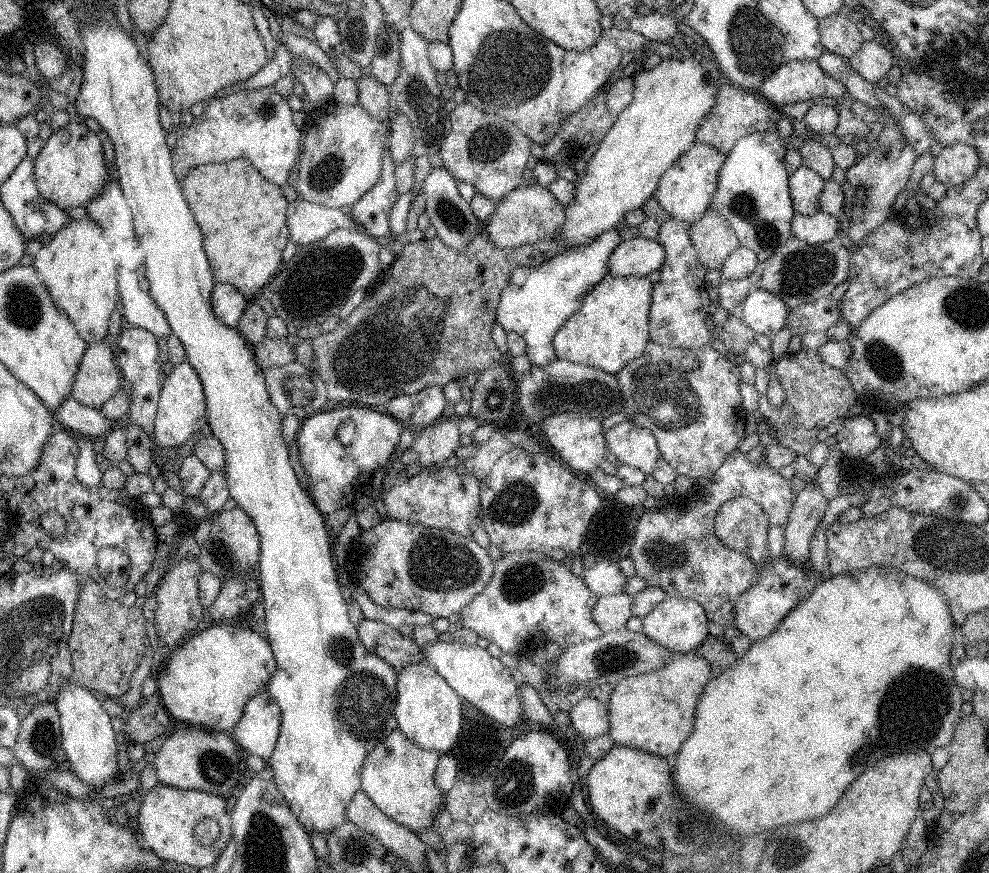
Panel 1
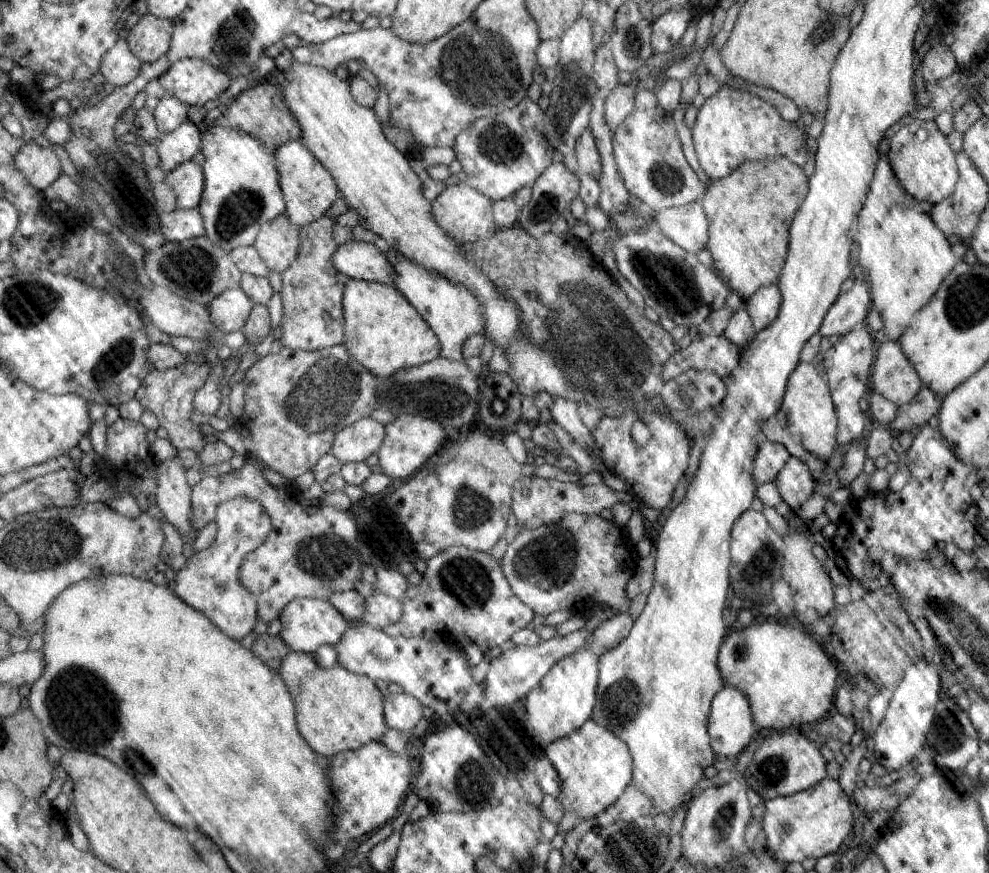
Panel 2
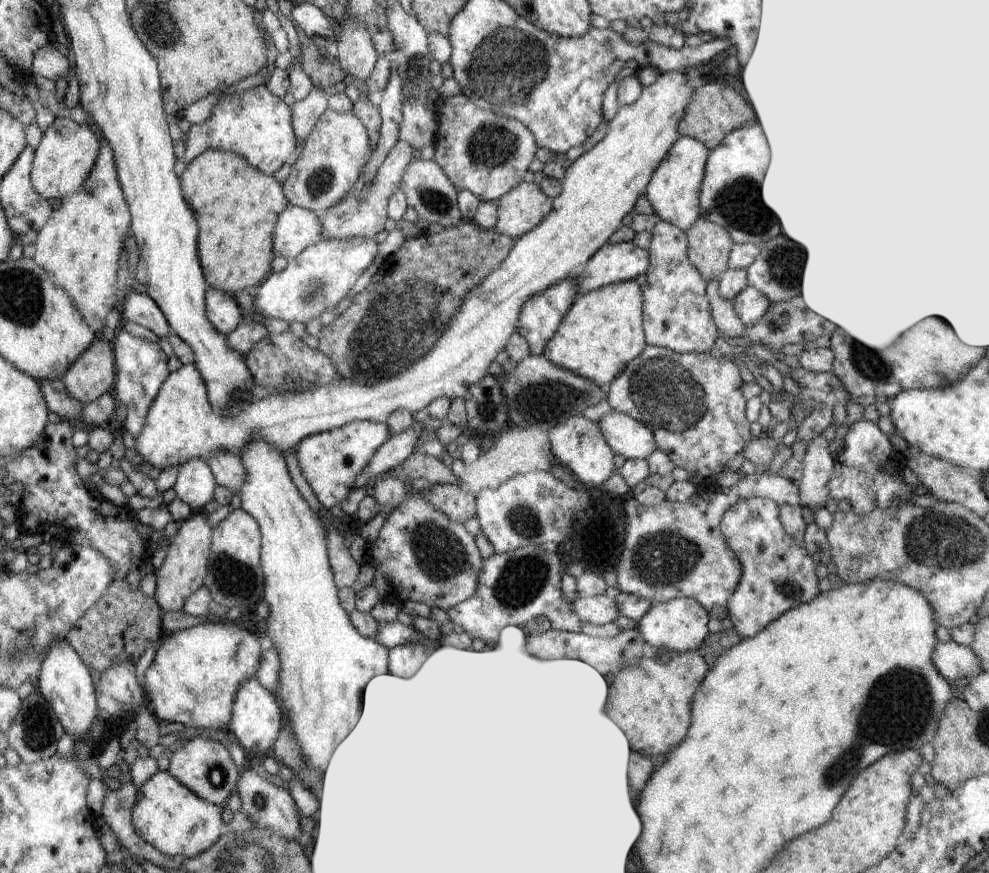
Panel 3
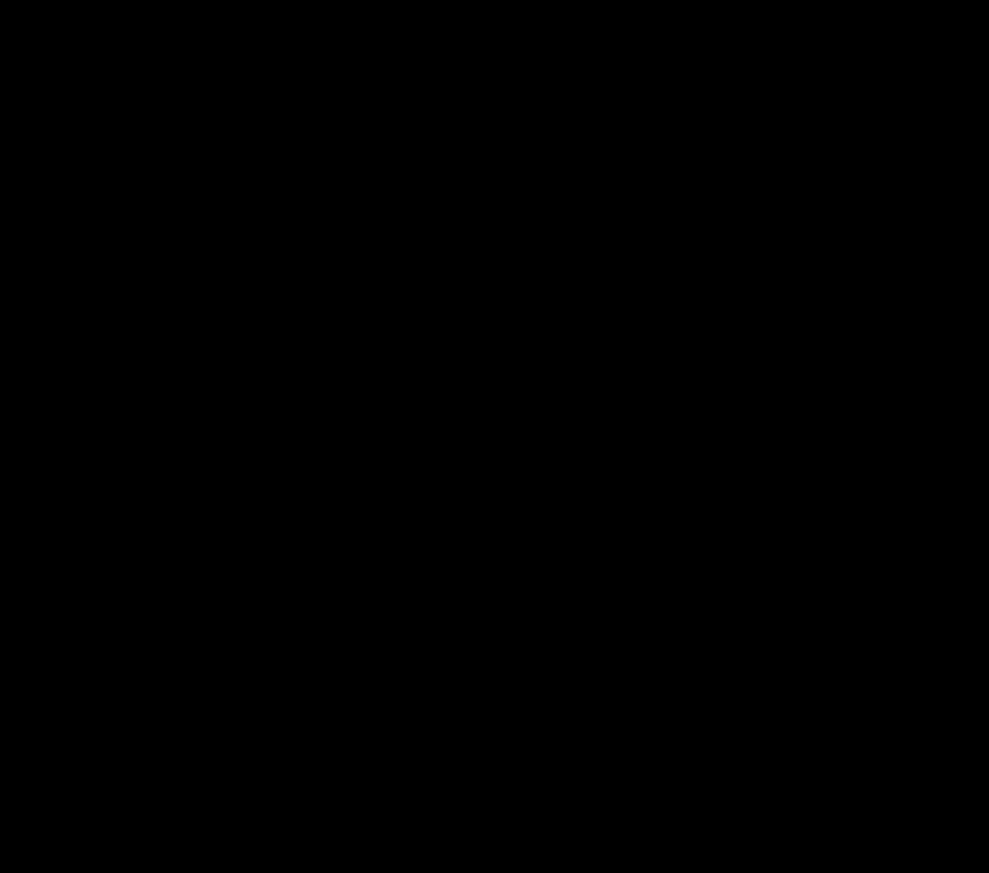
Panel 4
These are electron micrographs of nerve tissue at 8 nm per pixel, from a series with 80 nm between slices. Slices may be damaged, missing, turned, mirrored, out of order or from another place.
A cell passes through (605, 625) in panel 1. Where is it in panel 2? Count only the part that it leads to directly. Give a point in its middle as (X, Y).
(382, 611)

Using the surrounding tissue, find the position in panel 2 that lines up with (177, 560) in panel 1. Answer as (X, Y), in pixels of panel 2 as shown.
(811, 560)

